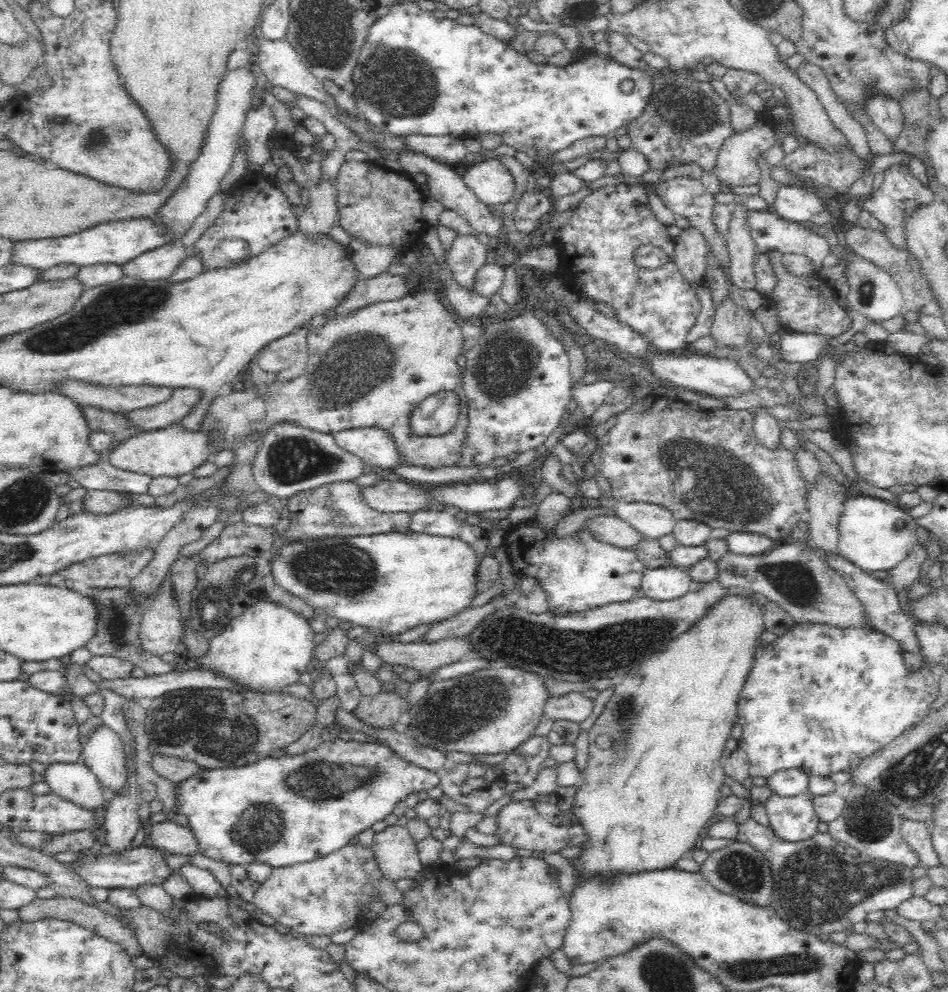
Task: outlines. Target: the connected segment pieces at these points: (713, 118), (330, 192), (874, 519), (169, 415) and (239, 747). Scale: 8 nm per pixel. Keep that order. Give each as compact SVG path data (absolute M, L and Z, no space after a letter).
M612 30L607 41L609 53L616 61L648 72L653 82L646 108L638 118L625 124L631 148L643 153L652 170L666 170L694 162L703 172L714 172L722 144L735 134L730 125L731 102L720 97L710 81L702 82L702 78L686 77L685 71L662 74L644 60L644 52L629 43L626 35Z
M324 180L320 187L310 188L310 203L299 219L298 230L309 234L326 234L339 220L337 191Z
M853 494L840 516L837 548L844 558L866 571L890 571L910 554L917 542L918 527L916 519L893 499L880 500Z
M194 387L173 388L168 400L154 406L126 412L124 415L128 415L130 421L136 423L143 431L166 428L180 421L194 406L198 406L202 396L204 396L202 389Z
M195 688L150 700L145 732L157 754L220 769L262 761L274 751L286 749L315 725L316 706L292 695Z

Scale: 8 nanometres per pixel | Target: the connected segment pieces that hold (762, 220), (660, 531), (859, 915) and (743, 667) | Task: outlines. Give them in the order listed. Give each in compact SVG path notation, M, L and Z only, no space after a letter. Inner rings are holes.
M770 207L764 210L746 210L746 225L752 241L755 243L757 252L768 253L778 250L782 254L803 255L812 264L812 271L817 273L822 270L824 258L829 255L829 242L826 236L818 236L815 229L806 228L806 224L800 224L781 218Z
M600 498L600 503L627 522L642 537L658 539L671 534L675 526L673 514L650 503L629 503L611 498Z
M752 818L740 822L737 840L750 843L769 860L774 883L770 902L778 915L788 921L793 929L806 930L816 935L844 932L864 920L869 912L895 908L899 902L914 894L914 872L910 865L862 855L851 846L844 849L844 857L836 849L819 846L814 839L797 840L790 846L787 840L779 838L770 827L758 824Z
M735 590L732 596L722 600L714 606L714 610L708 613L701 621L696 622L690 630L680 634L678 638L647 658L638 668L631 668L616 681L614 696L607 698L605 710L597 719L594 727L589 731L588 764L582 772L582 784L577 788L573 800L574 816L578 819L578 825L584 828L586 840L582 844L582 850L576 858L570 859L575 878L581 882L599 880L600 882L612 882L620 874L634 874L655 870L669 869L688 852L695 848L698 838L704 835L705 826L715 813L718 800L720 800L720 787L725 784L722 754L730 737L732 728L736 723L736 702L738 702L738 688L742 686L746 674L753 665L756 647L760 645L759 638L763 627L762 609L745 591ZM608 734L612 738L613 745L608 749L601 749L596 743L599 735Z

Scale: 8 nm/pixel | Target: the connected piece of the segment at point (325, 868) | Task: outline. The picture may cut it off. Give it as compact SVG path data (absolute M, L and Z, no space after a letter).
M350 844L318 860L272 869L268 878L256 885L253 901L256 907L293 932L310 938L317 935L330 937L337 931L353 928L356 919L362 916L364 906L378 900L375 888L380 877L382 874L376 866L371 848Z

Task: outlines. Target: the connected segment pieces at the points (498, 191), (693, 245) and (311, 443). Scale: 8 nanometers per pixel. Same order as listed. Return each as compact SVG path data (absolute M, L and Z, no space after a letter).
M486 157L482 162L476 162L472 166L462 168L462 178L481 202L490 207L501 207L510 202L514 196L514 186L516 186L514 177L498 158Z
M690 226L672 240L675 252L670 256L671 261L678 266L683 282L695 290L707 274L708 249L706 242L698 231Z
M278 424L262 437L258 450L253 456L251 473L262 491L285 499L296 492L310 490L322 484L351 481L364 474L365 463L360 456L342 449L333 433L321 433L310 429Z

